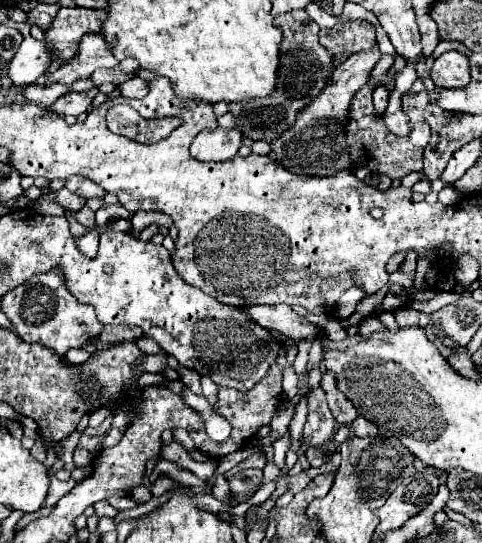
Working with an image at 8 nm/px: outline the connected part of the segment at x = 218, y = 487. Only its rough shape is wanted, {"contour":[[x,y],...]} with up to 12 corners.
{"contour":[[218,475],[212,487],[214,497],[223,503],[228,500],[229,484]]}

